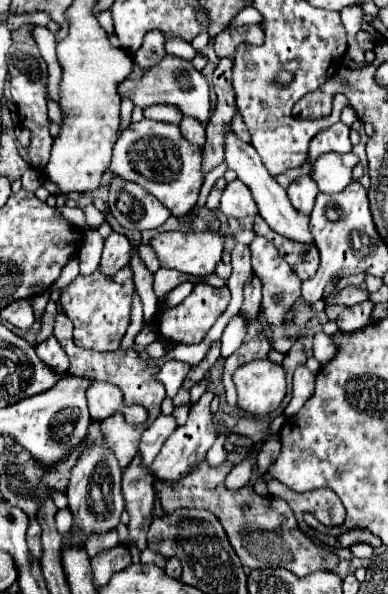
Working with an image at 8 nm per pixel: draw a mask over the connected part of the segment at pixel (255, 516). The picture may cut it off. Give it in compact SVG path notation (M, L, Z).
M207 460L195 466L183 480L179 482L163 482L155 480L155 492L159 496L161 508L165 514L171 514L179 508L199 508L215 514L225 528L225 534L241 558L241 564L247 568L269 568L279 566L291 570L297 576L307 576L315 570L333 570L339 564L339 558L329 550L315 546L299 528L281 530L281 526L297 526L291 508L277 498L261 498L251 490L251 486L241 488L239 492L231 492L225 488L223 480L229 474L231 464L223 462L219 466L211 466Z

